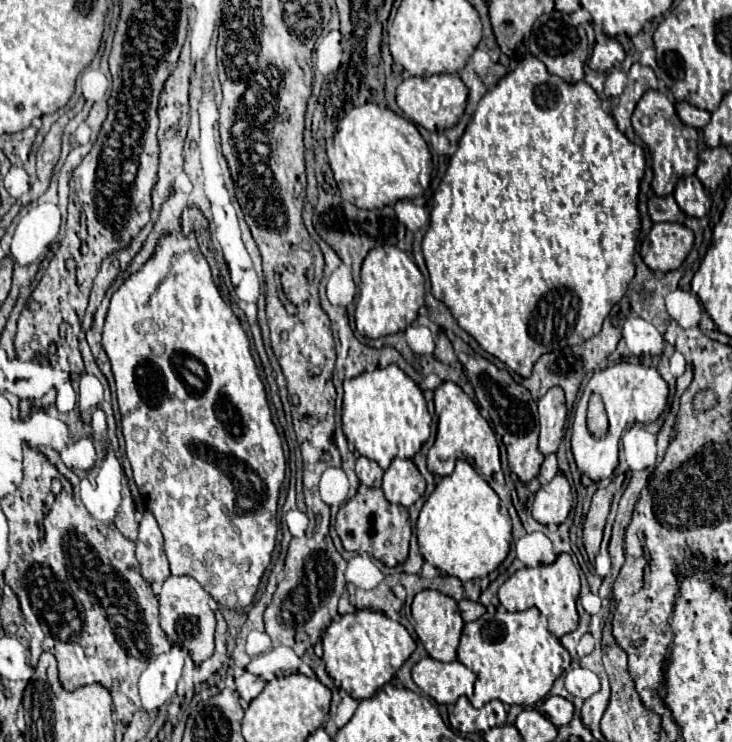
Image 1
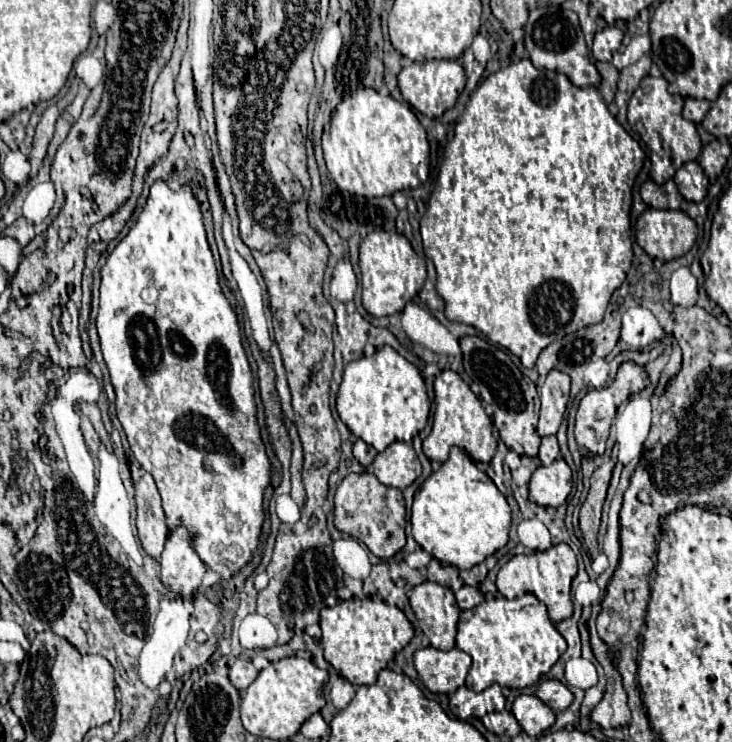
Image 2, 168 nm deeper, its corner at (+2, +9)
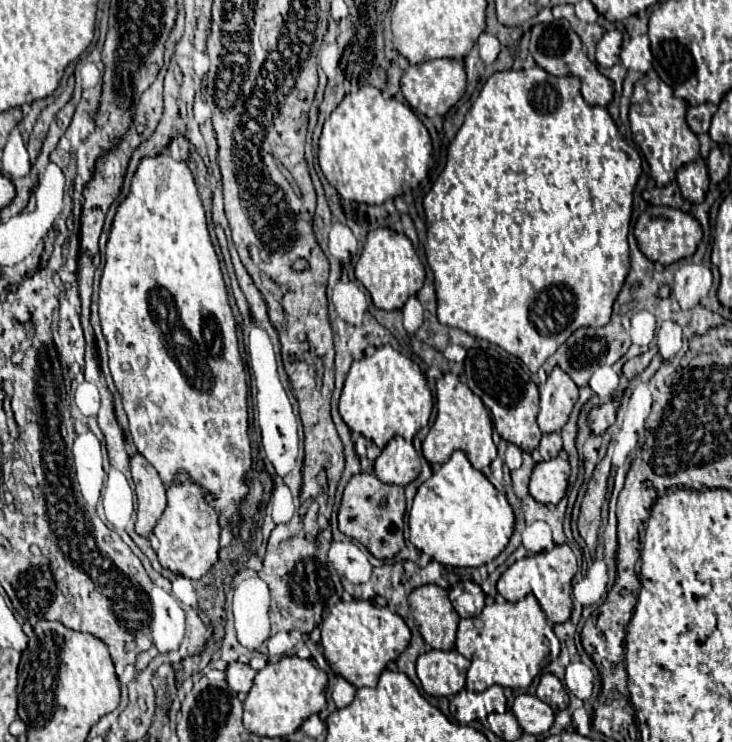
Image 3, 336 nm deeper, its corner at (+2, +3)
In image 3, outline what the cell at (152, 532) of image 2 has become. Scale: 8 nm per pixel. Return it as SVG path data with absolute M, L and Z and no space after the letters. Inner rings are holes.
M140 453L130 455L130 471L136 483L136 495L138 495L136 533L144 537L152 537L156 521L162 517L166 507L166 489L164 489L164 483L160 481L160 475L144 459L144 455Z

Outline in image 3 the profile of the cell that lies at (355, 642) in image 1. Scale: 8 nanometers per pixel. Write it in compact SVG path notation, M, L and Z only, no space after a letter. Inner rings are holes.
M340 601L324 609L320 631L320 645L324 647L324 657L332 671L342 675L354 687L374 687L386 663L394 661L410 641L410 629L404 619L372 601Z

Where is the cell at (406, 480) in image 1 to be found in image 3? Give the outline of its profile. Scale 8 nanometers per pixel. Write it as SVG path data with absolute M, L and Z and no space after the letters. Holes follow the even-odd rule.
M396 435L374 461L374 473L384 483L404 487L420 475L420 457L410 443Z

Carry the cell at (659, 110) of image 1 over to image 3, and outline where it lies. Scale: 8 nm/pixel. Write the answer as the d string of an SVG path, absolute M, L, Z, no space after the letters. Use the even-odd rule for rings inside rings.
M642 77L634 85L634 95L630 103L630 129L634 135L634 143L640 147L642 155L646 157L650 165L652 179L656 181L658 187L664 187L670 181L674 181L676 171L682 165L698 159L700 143L686 123L688 103L684 99L674 97L674 91L662 81L658 83L656 93L650 93L646 89L646 83L648 83L648 77Z

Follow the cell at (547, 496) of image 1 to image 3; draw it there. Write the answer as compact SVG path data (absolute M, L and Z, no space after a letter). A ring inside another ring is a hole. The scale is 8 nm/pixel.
M564 455L536 463L528 486L532 497L544 505L550 503L556 505L566 493L568 475L570 475L570 465Z

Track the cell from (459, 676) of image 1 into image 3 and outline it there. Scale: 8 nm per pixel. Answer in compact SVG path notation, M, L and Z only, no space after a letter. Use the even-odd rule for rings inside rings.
M432 649L418 657L416 673L420 677L422 689L428 695L446 697L464 689L468 665L470 661L456 653L456 649L450 651Z

